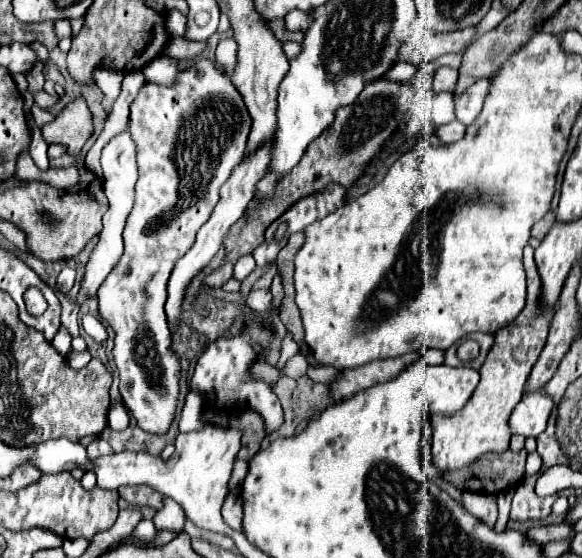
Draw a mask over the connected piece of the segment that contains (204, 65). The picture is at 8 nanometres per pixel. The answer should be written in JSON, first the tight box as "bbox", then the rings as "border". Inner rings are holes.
{"bbox":[97,59,251,433],"border":[[[197,59],[191,69],[181,71],[179,81],[173,87],[145,83],[131,103],[129,123],[129,133],[137,145],[139,165],[135,207],[123,231],[125,253],[97,291],[97,299],[99,315],[115,331],[113,355],[121,377],[123,403],[137,419],[141,429],[149,433],[165,433],[175,415],[181,369],[177,355],[171,351],[171,333],[165,317],[167,281],[175,263],[191,249],[191,245],[195,243],[195,233],[209,219],[213,207],[217,205],[221,185],[231,177],[235,165],[243,161],[243,151],[251,129],[251,117],[229,77],[209,59]]]}

